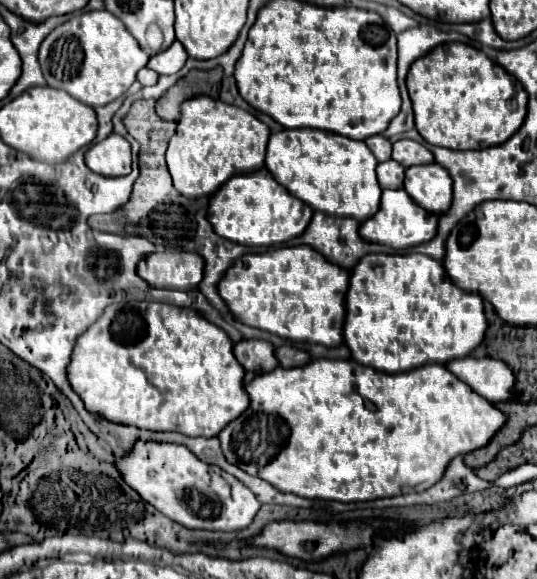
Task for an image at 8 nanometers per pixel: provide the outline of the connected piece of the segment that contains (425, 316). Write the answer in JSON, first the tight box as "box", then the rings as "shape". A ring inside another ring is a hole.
{"box":[342,254,486,374],"shape":[[[366,254],[358,260],[358,264],[350,272],[350,286],[346,292],[346,322],[344,322],[342,336],[344,336],[346,346],[352,352],[352,358],[356,362],[362,362],[364,366],[370,366],[374,370],[382,370],[388,374],[396,374],[396,372],[414,370],[424,364],[446,364],[454,358],[468,356],[482,342],[484,332],[486,332],[486,318],[484,318],[482,298],[478,294],[470,294],[470,292],[464,292],[458,286],[454,286],[452,280],[446,278],[446,270],[442,270],[442,262],[438,262],[434,258],[426,258],[424,254]]]}

